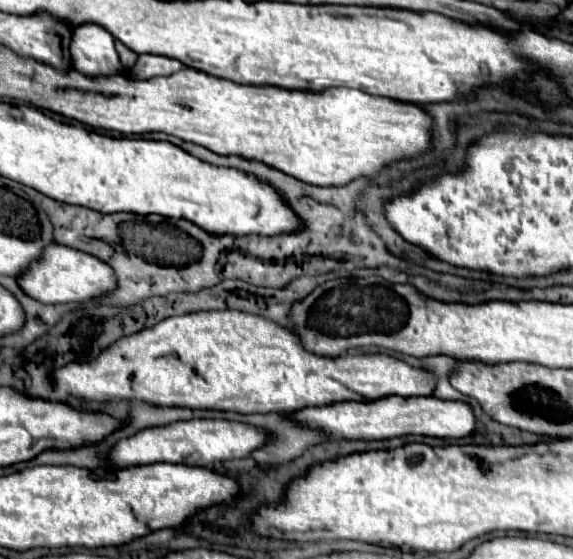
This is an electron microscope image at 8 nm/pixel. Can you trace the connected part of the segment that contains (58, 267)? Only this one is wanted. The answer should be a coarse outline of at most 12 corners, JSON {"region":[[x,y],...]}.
{"region":[[49,245],[17,281],[41,303],[117,289],[105,261]]}

